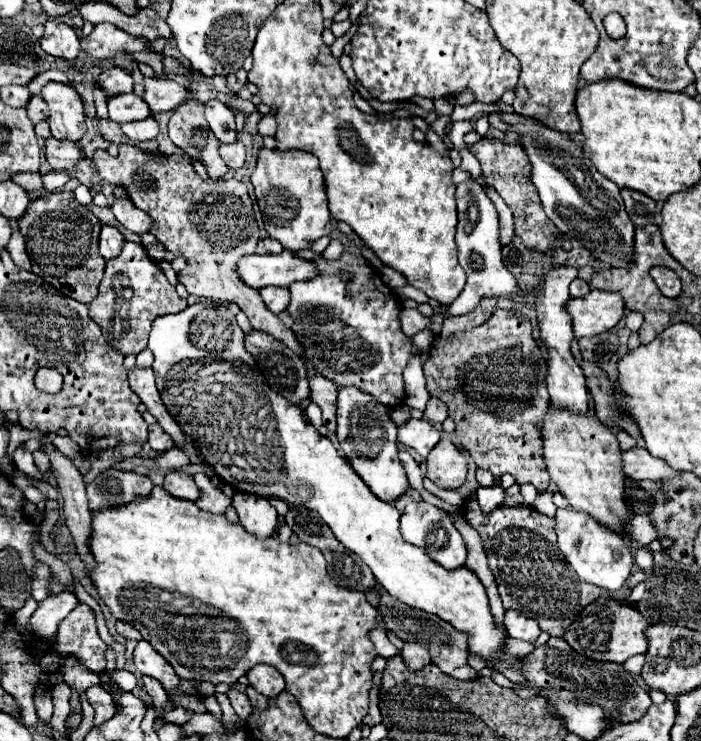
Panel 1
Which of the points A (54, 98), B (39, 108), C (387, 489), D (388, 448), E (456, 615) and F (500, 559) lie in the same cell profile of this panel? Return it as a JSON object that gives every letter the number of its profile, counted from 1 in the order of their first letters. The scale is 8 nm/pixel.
{"A":1,"B":2,"C":3,"D":3,"E":4,"F":5}

